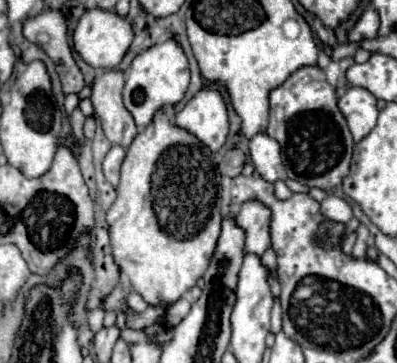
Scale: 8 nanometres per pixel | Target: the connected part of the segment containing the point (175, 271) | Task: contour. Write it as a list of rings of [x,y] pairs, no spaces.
[[[158,110],[154,120],[126,148],[120,184],[116,188],[118,196],[106,218],[114,260],[130,280],[132,288],[148,304],[168,306],[170,302],[176,302],[206,272],[220,236],[220,190],[220,172],[212,162],[210,148],[206,148],[192,132],[172,124],[164,110]]]

